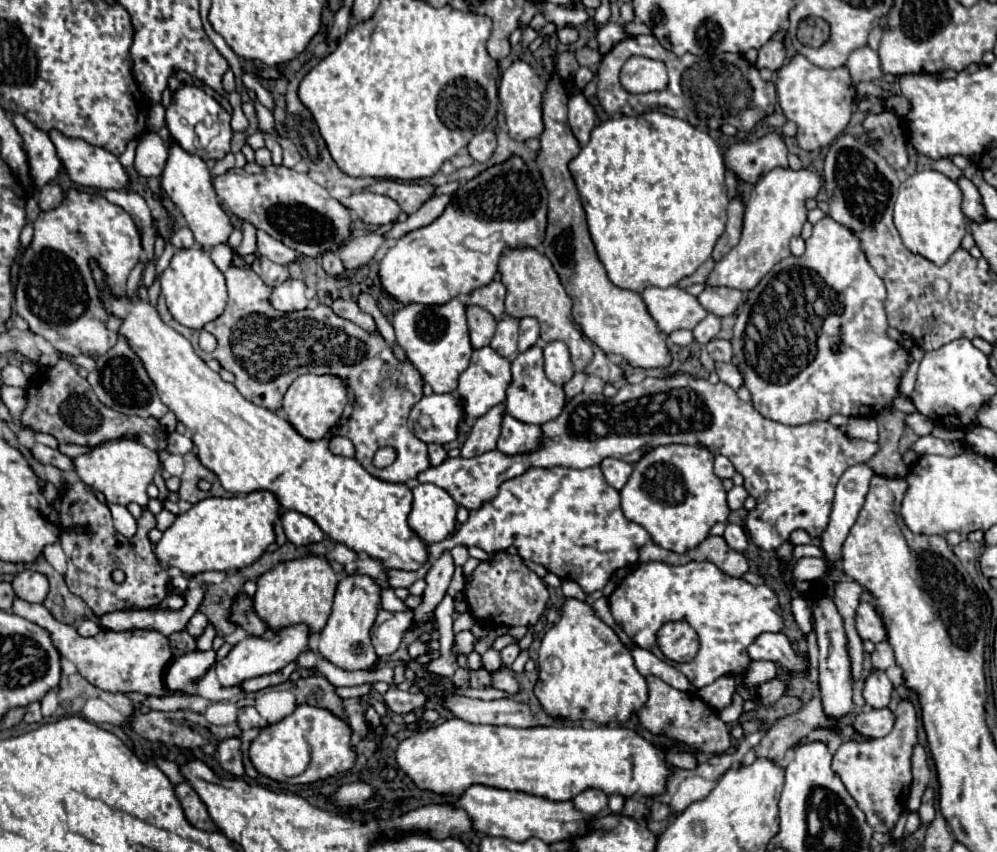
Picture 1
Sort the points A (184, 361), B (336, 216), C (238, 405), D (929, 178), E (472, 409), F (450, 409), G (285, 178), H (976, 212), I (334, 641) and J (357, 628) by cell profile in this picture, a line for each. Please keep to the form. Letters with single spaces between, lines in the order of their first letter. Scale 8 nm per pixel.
A C
B G
D
E
F
H
I J

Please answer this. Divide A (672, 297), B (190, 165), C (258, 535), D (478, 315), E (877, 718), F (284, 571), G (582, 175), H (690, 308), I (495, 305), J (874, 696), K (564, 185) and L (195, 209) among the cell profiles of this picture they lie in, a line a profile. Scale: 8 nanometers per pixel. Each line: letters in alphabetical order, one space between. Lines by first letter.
A H
B L
C
D
E
F
G
I
J
K

